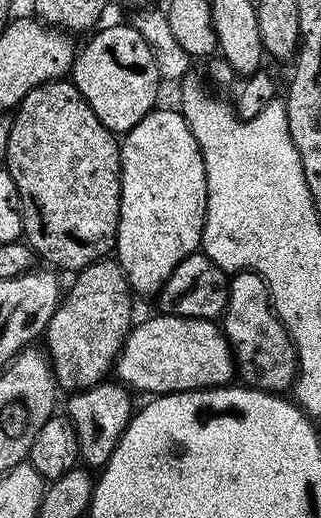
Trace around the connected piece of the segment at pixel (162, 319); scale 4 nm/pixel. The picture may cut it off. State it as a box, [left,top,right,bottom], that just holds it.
[116,313,236,396]

